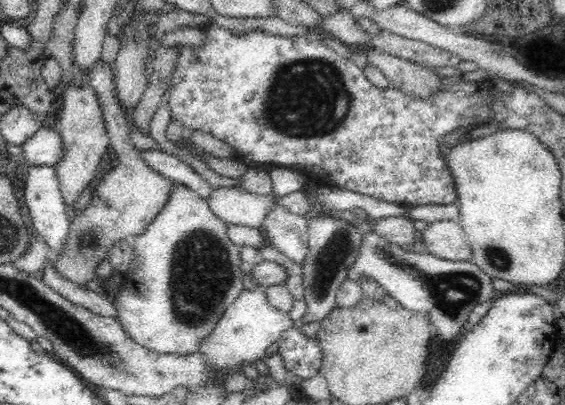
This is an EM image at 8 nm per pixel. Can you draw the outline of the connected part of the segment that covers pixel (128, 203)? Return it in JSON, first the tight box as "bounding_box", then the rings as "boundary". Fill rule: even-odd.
{"bounding_box":[53,58,175,286],"boundary":[[[98,58],[98,62],[88,68],[86,85],[94,89],[96,101],[102,109],[102,121],[106,127],[108,146],[118,154],[119,164],[115,169],[99,177],[93,187],[93,194],[81,216],[76,215],[69,226],[67,245],[53,264],[56,270],[72,283],[83,286],[88,280],[97,280],[94,269],[99,262],[106,260],[108,250],[118,240],[138,236],[160,214],[172,194],[175,183],[150,168],[138,157],[138,151],[130,140],[130,129],[126,122],[126,114],[116,99],[115,67]]]}

